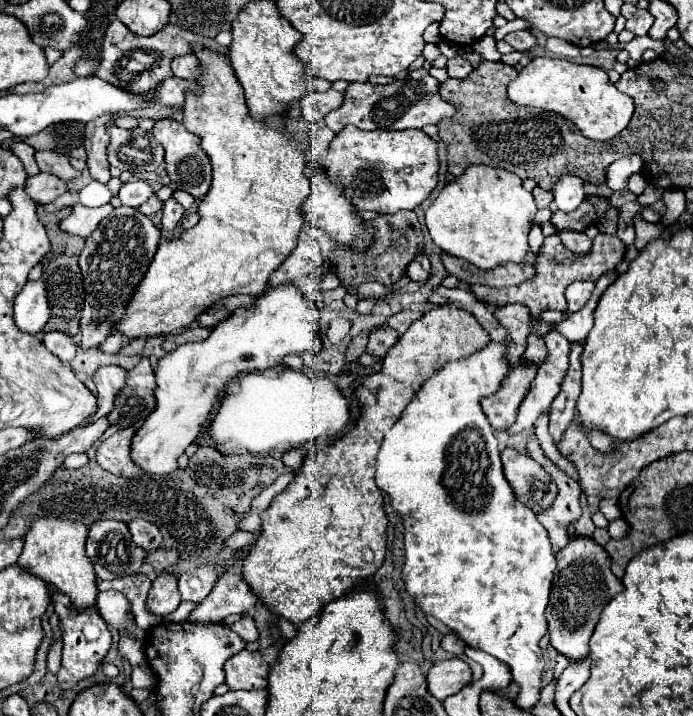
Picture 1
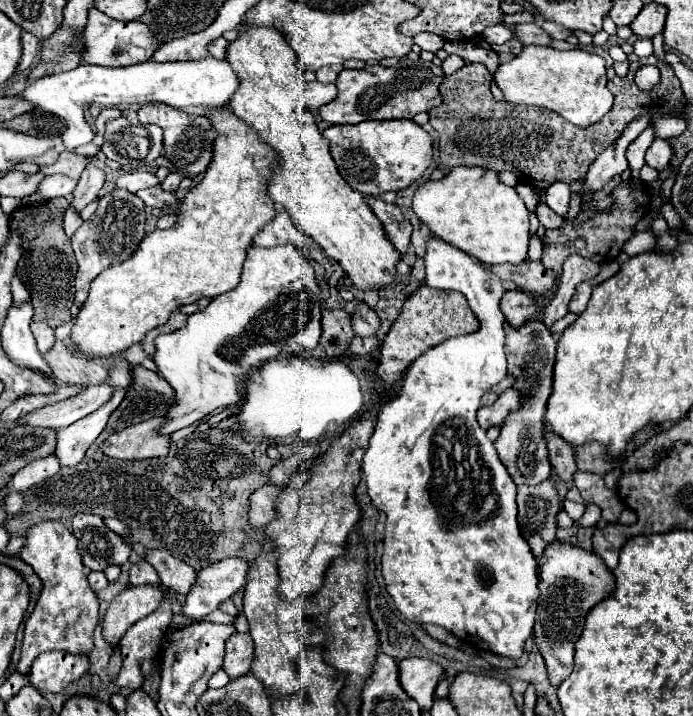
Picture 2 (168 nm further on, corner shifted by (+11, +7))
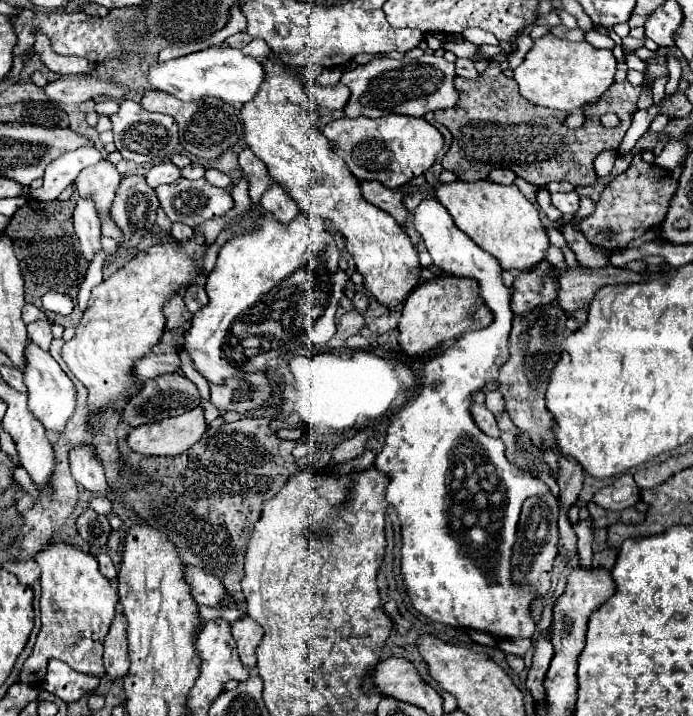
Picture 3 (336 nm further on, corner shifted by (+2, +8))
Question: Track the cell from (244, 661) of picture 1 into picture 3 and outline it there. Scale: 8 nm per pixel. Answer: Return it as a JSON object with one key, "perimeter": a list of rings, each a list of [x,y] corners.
{"perimeter":[[[245,617],[241,621],[235,621],[231,631],[239,649],[241,663],[245,663],[247,669],[255,669],[255,647],[263,639],[263,629],[251,617]]]}

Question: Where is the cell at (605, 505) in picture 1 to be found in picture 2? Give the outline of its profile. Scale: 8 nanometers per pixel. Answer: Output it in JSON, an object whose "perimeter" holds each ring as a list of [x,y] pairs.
{"perimeter":[[[588,504],[584,516],[578,522],[578,526],[582,526],[582,528],[594,528],[598,524],[598,520],[600,520],[600,508],[596,504]]]}

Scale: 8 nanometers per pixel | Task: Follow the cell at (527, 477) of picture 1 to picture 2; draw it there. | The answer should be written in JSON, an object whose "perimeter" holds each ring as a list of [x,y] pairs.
{"perimeter":[[[528,320],[520,328],[510,328],[506,324],[506,360],[508,374],[514,376],[512,388],[520,394],[520,408],[510,412],[504,420],[500,438],[494,442],[500,462],[508,468],[510,476],[518,486],[540,484],[550,476],[550,460],[546,448],[546,424],[544,424],[544,408],[548,396],[552,392],[552,368],[556,356],[556,340],[548,326],[542,320]]]}

